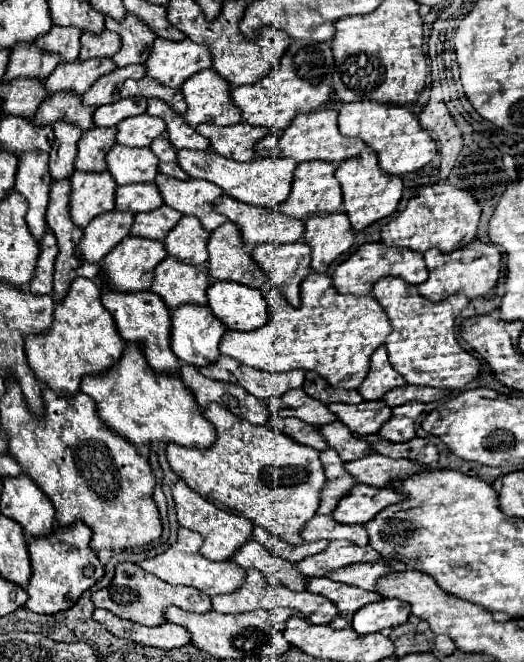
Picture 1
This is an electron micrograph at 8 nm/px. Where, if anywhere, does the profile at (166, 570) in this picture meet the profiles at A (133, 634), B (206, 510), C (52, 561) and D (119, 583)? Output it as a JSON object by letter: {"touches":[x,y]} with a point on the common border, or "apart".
{"A":"apart","B":{"touches":[201,545]},"C":"apart","D":{"touches":[169,583]}}

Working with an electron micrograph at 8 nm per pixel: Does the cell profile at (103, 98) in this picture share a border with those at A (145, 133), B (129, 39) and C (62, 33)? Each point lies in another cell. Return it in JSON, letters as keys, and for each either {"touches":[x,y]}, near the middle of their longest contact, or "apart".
{"A":"apart","B":{"touches":[130,64]},"C":"apart"}

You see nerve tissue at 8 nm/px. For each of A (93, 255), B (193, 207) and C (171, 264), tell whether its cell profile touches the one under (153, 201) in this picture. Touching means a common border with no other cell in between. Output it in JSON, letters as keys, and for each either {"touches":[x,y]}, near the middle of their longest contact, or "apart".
{"A":{"touches":[124,210]},"B":{"touches":[159,192]},"C":"apart"}

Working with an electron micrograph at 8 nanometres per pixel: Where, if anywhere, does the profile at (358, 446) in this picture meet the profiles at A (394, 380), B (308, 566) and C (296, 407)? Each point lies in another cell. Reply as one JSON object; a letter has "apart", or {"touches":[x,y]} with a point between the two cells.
{"A":"apart","B":"apart","C":{"touches":[327,423]}}

